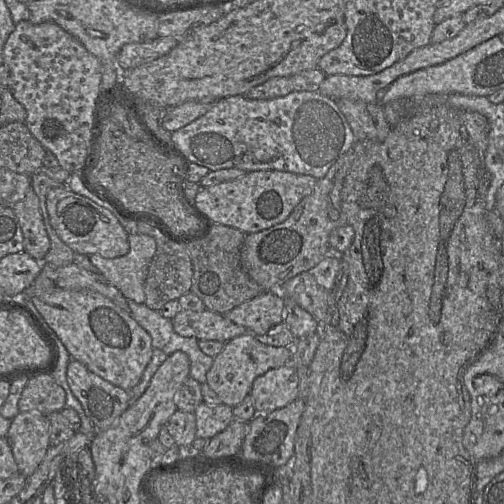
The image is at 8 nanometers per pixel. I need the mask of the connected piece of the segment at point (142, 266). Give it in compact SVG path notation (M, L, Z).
M144 234L129 235L128 242L129 252L122 257L106 259L99 254L88 256L99 273L127 300L143 304L144 283L156 253L156 242L153 237Z

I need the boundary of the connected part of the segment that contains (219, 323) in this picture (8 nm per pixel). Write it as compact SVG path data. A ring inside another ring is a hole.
M208 309L202 311L181 310L171 320L173 329L178 335L197 340L226 343L235 337L249 333L245 327Z

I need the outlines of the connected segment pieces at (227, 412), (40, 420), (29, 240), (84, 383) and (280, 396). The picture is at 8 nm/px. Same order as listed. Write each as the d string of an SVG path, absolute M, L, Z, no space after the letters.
M201 403L193 412L196 423L196 437L210 439L223 431L234 419L233 408L225 404Z
M19 412L12 419L6 438L20 473L29 477L51 446L48 416L38 412Z
M31 188L25 197L12 206L23 234L23 251L43 262L50 240L40 210L40 201Z
M75 359L69 362L66 376L72 393L97 431L110 428L131 404L127 391L102 379Z
M290 363L258 376L250 391L256 414L267 414L285 407L299 397L299 378Z

